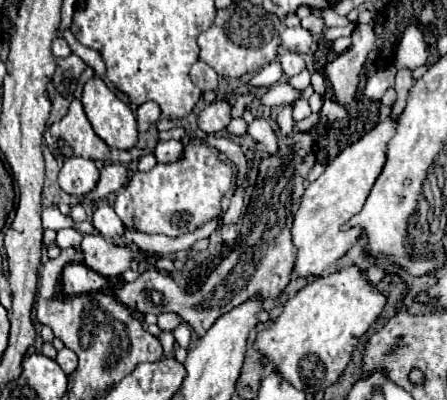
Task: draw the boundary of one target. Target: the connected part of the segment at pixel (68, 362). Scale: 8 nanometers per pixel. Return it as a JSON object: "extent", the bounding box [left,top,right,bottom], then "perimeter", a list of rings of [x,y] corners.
{"extent":[55,347,77,375],"perimeter":[[[63,347],[61,351],[57,351],[55,361],[59,363],[59,367],[61,367],[67,375],[69,375],[69,373],[73,373],[73,371],[75,371],[75,367],[77,367],[77,355],[75,355],[71,349],[67,349],[67,347]]]}

